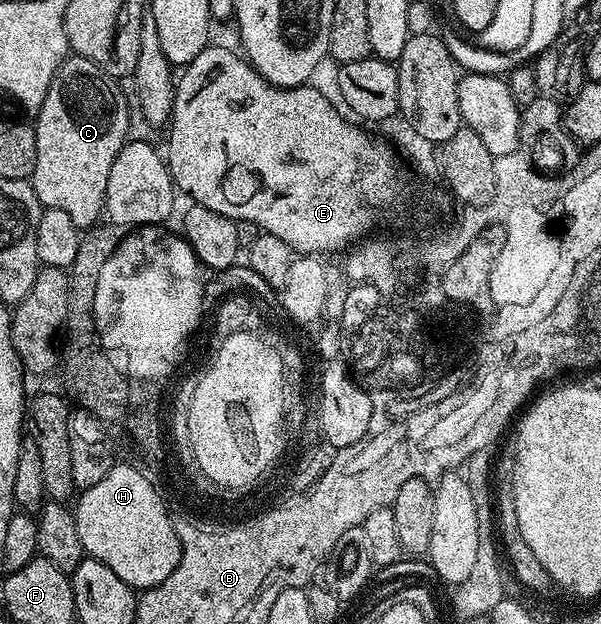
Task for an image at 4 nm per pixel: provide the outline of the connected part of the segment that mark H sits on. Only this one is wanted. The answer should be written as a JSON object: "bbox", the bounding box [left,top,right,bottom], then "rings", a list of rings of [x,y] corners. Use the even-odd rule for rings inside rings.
{"bbox":[73,464,183,591],"rings":[[[134,464],[112,465],[101,483],[93,483],[93,487],[82,490],[78,497],[73,512],[86,556],[95,557],[117,571],[119,578],[136,591],[151,589],[173,575],[183,549],[179,546],[171,514]]]}

